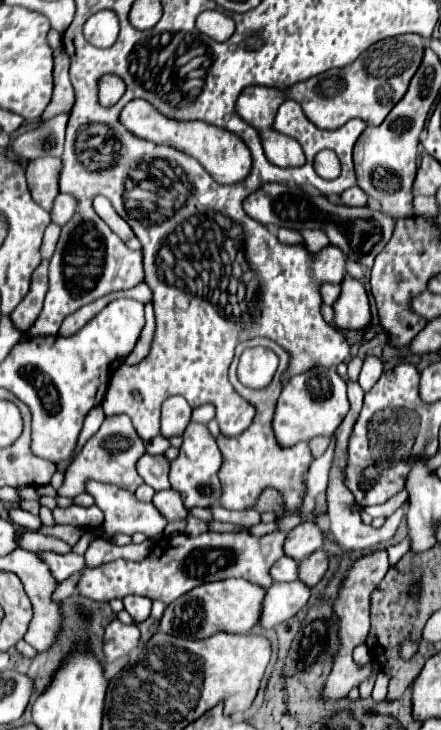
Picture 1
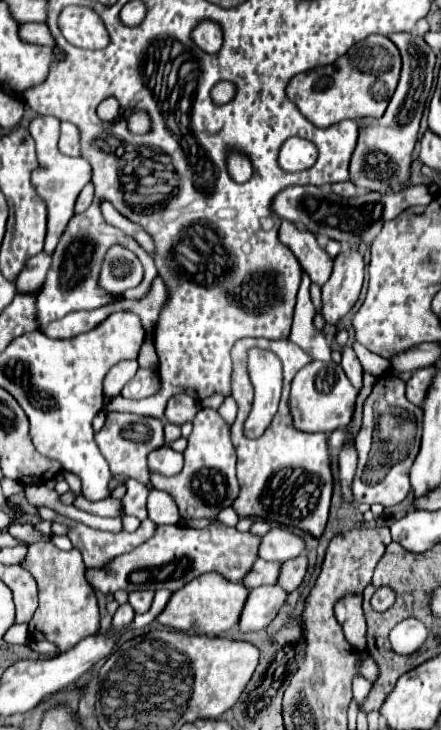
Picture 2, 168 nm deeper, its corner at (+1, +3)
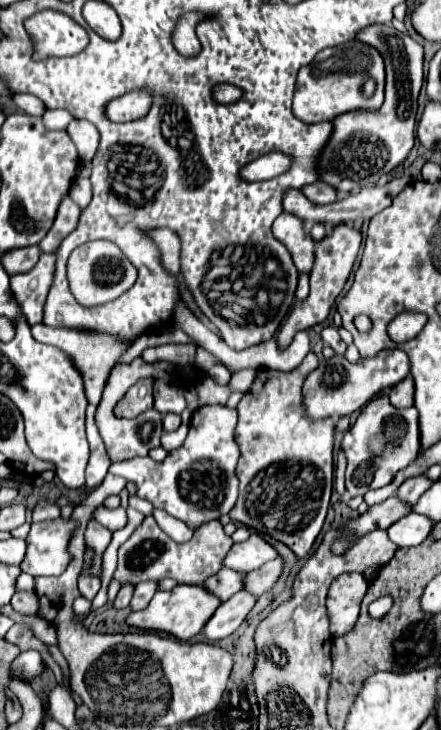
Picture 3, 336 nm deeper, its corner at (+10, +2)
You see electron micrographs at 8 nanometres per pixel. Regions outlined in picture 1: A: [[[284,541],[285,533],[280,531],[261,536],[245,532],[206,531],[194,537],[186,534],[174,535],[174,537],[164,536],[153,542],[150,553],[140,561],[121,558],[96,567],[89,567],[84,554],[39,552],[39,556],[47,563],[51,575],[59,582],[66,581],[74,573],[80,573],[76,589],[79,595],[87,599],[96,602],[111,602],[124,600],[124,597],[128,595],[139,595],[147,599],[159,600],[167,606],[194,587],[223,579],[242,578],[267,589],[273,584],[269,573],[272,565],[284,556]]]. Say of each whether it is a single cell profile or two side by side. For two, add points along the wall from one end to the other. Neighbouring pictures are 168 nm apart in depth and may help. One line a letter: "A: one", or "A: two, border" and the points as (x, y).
A: one

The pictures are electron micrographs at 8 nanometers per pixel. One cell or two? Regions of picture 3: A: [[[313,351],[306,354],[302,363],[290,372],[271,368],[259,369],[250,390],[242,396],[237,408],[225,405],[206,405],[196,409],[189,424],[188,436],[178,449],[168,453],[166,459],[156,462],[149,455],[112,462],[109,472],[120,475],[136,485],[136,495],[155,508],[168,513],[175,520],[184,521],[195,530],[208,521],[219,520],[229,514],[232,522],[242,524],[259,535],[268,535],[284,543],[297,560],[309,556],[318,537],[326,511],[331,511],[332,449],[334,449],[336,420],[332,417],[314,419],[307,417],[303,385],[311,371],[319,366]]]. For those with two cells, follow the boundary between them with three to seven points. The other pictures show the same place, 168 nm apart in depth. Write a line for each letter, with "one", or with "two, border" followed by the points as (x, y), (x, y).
A: two, border (237, 408), (234, 437), (240, 454), (234, 472), (238, 480), (238, 494), (229, 514)

